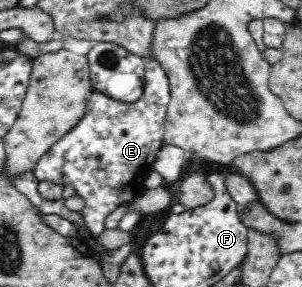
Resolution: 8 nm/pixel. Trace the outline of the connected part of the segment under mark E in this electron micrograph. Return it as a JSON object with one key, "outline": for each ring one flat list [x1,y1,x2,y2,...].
{"outline":[[145,59,145,71,142,93,131,102,116,100,104,92,94,91,88,97,88,107,83,121,78,123,71,133,62,137,61,141,52,145,52,149,38,161,32,173,41,184,52,183,54,187,71,186,77,194,84,197,85,206,82,213,85,225,90,229,90,236,100,235,104,229,105,218,118,206,134,201,146,189,145,173,152,167,155,153,162,147,164,117,166,117,167,101,170,99,167,75,160,64,152,59]]}

